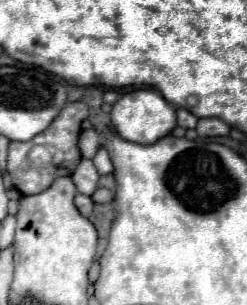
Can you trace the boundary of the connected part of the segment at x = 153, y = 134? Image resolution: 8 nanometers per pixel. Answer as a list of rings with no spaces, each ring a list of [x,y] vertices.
[[[132,90],[112,106],[112,126],[116,132],[136,144],[154,144],[176,128],[176,110],[156,90]]]

